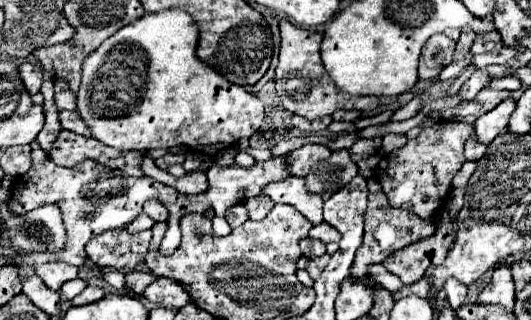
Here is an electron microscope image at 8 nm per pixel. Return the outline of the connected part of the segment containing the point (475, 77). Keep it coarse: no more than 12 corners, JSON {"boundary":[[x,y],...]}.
{"boundary":[[476,70],[460,88],[462,100],[472,100],[488,82],[486,70]]}

